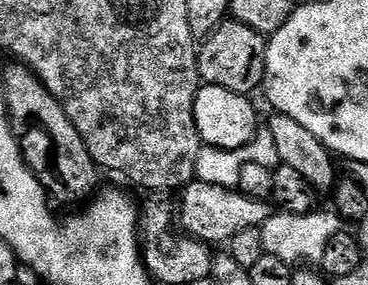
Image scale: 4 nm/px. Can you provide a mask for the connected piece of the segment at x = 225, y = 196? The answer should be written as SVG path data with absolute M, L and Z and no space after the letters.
M195 179L191 184L185 184L179 193L178 228L183 235L193 236L209 246L227 245L234 234L251 228L261 229L267 219L273 216L274 208L269 201L255 200L244 196L239 190L229 190L222 186L214 186L210 182Z

